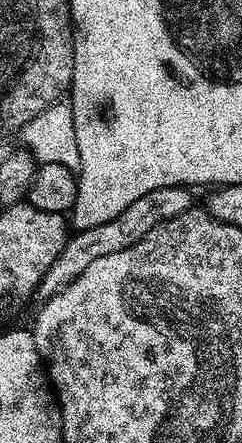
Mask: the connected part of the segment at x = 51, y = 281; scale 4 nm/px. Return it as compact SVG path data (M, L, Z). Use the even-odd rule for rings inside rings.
M178 186L154 189L150 193L142 193L142 197L138 197L138 201L134 201L134 205L122 209L122 213L118 213L118 217L114 217L114 221L106 221L106 225L94 225L94 229L76 231L69 238L68 244L64 246L60 256L54 261L54 265L50 265L46 277L36 288L35 298L43 301L54 297L62 288L70 285L70 281L74 281L74 277L78 277L78 273L82 273L82 269L86 269L86 265L98 261L98 257L106 257L106 253L118 253L122 249L134 245L139 239L146 237L146 233L150 233L150 229L154 229L158 224L176 217L179 213L191 210L193 206L191 195L193 194L189 188Z

